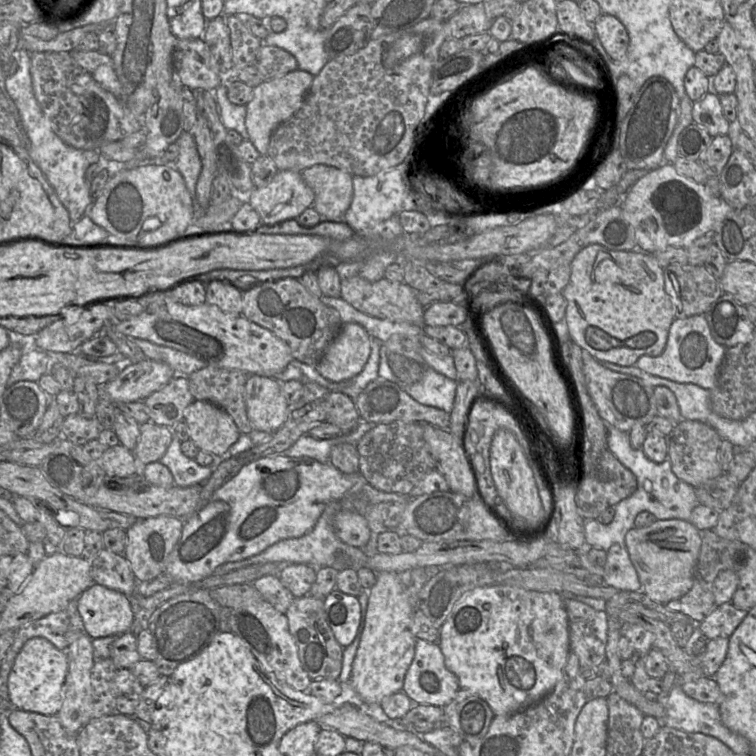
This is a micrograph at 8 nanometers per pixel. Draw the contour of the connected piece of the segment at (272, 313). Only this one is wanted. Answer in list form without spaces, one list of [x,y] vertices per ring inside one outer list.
[[[282,278],[259,284],[242,294],[242,315],[285,341],[295,360],[314,365],[343,326],[340,314],[311,294],[297,278]]]

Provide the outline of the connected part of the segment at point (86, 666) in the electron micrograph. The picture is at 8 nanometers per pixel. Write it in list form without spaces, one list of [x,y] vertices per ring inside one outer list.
[[[79,631],[65,650],[68,661],[67,673],[63,684],[62,704],[56,717],[65,731],[71,735],[77,735],[80,729],[91,719],[93,691],[90,681],[91,669],[95,663],[92,639]]]

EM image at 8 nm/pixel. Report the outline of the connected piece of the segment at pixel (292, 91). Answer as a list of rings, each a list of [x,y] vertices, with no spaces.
[[[297,69],[283,76],[266,80],[253,88],[252,98],[246,105],[245,125],[248,140],[252,142],[260,155],[267,155],[273,131],[301,108],[313,79],[314,76],[309,72]]]

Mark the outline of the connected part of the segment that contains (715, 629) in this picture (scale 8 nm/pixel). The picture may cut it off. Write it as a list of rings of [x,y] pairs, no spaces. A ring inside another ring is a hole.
[[[724,603],[716,606],[699,624],[699,628],[708,640],[717,637],[729,638],[746,617],[747,612],[735,607],[732,603]]]

